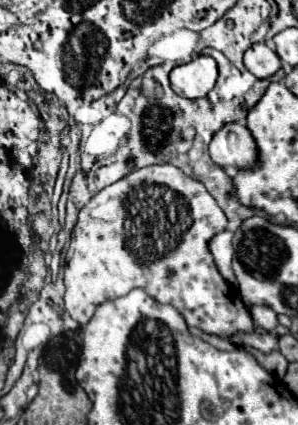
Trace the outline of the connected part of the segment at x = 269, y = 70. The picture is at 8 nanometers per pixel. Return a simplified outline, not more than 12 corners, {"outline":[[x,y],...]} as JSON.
{"outline":[[265,42],[245,52],[247,70],[271,78],[281,68],[277,52]]}

